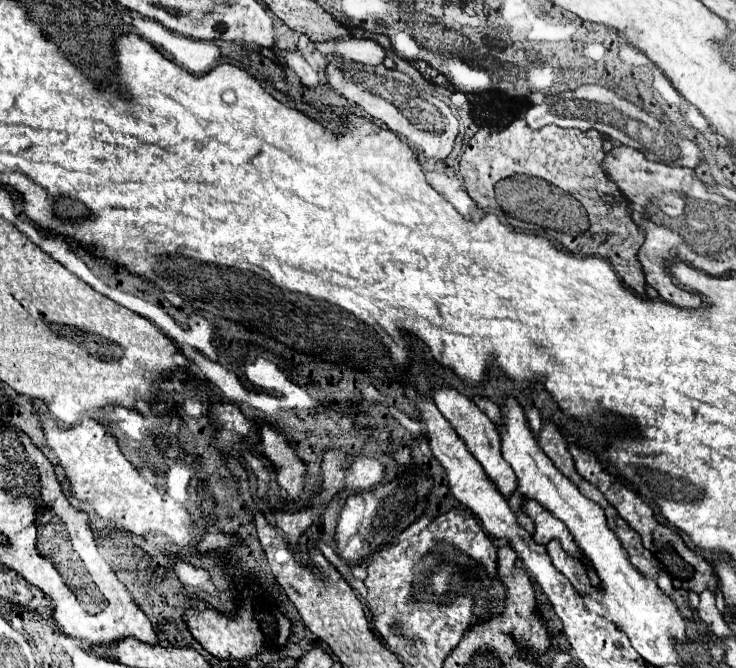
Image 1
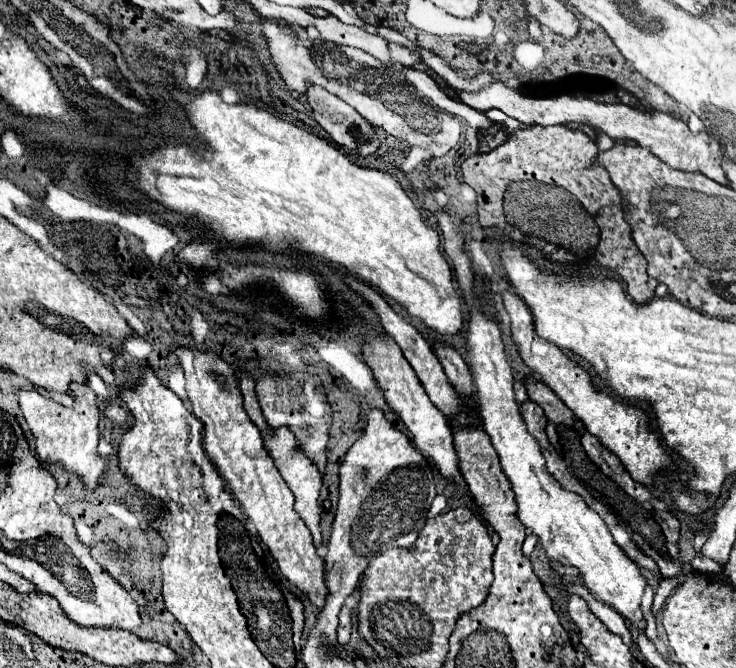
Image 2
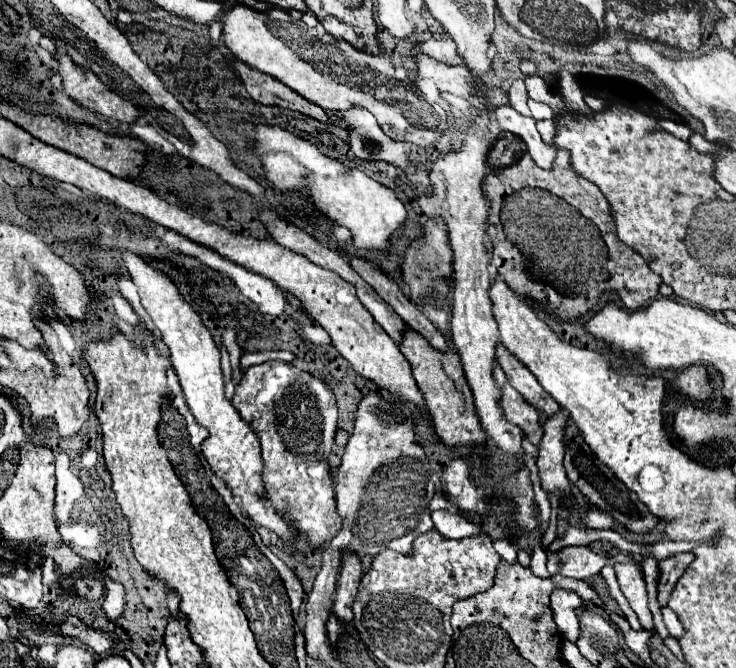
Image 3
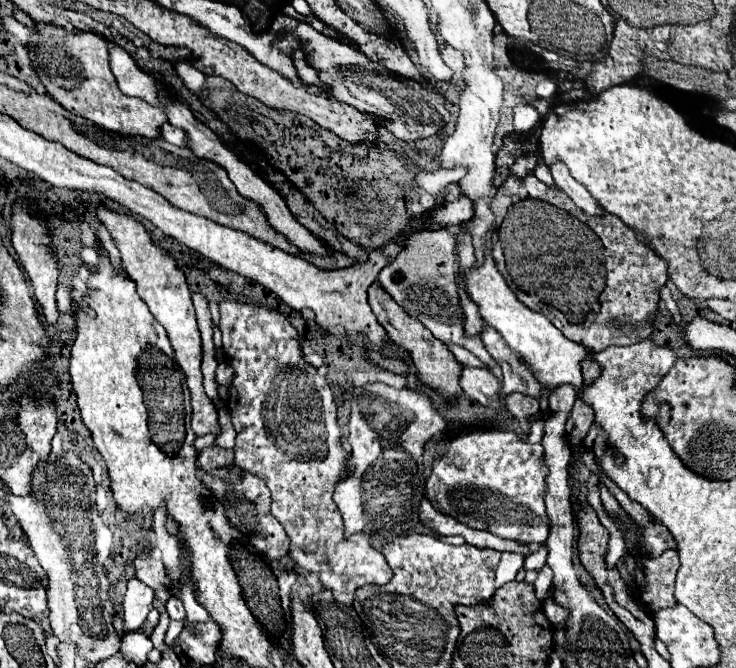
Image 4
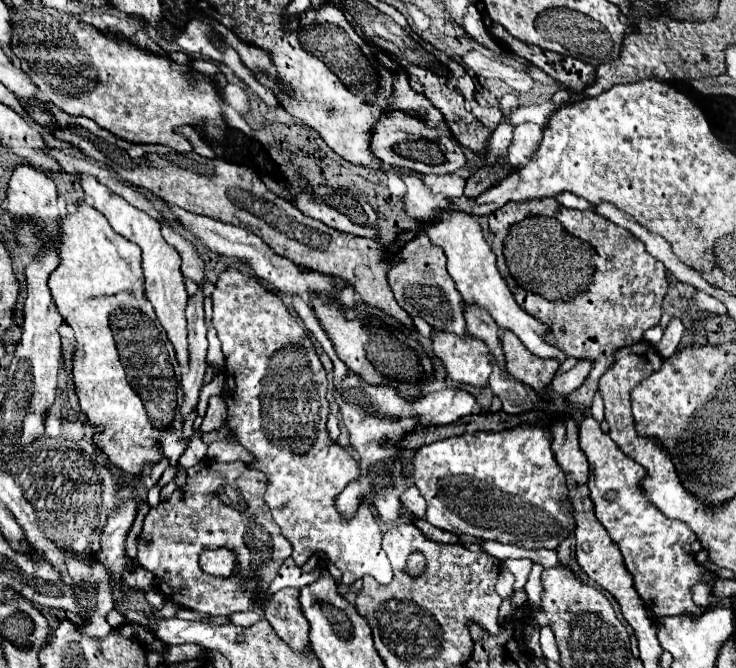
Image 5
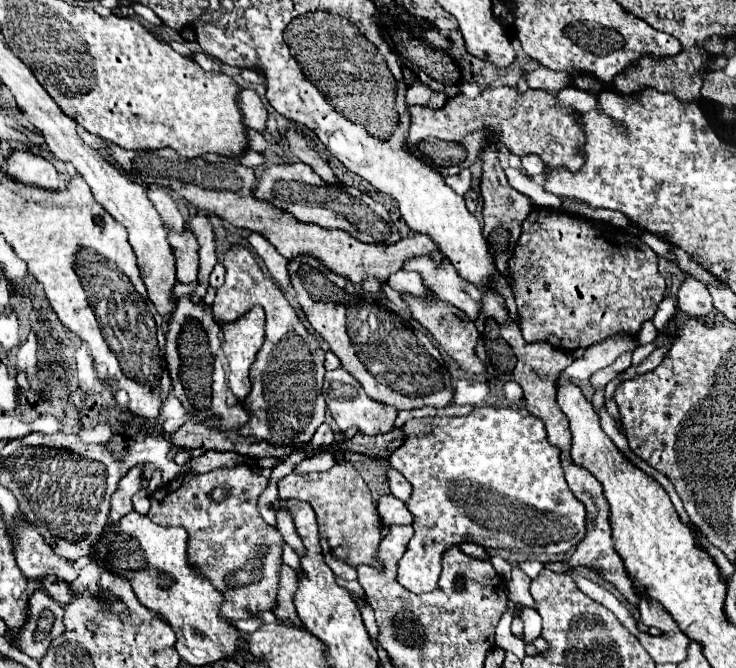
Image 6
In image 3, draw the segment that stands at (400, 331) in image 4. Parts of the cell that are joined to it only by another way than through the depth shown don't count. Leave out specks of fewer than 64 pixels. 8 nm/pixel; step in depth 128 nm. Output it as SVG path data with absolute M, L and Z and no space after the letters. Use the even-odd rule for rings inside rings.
M404 326L406 334L400 340L400 350L406 356L406 360L412 366L412 376L416 380L416 386L420 388L424 402L428 406L430 416L434 418L434 426L438 436L446 446L460 446L460 444L482 444L486 440L486 432L480 426L474 398L470 392L470 386L466 382L460 356L440 352L428 344L424 336L414 332L410 326Z

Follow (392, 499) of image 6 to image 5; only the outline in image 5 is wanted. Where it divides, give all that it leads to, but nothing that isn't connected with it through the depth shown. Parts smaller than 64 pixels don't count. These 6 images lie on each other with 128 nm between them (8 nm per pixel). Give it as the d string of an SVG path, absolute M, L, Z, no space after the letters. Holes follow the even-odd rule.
M414 518L412 524L418 526L418 530L421 530L422 534L430 540L441 543L462 544L456 534L440 530L439 528L432 526L426 520L416 520L416 518Z

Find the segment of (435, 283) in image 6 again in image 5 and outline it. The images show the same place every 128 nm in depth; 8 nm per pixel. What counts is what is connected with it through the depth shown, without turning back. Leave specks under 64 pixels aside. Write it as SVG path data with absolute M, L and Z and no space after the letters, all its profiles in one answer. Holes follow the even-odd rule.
M464 304L464 318L466 318L466 324L468 324L466 330L472 336L486 342L486 346L496 356L500 368L506 374L504 354L502 354L502 348L500 348L500 328L492 320L492 316L488 316L488 312L484 312L484 308L472 308L472 304Z

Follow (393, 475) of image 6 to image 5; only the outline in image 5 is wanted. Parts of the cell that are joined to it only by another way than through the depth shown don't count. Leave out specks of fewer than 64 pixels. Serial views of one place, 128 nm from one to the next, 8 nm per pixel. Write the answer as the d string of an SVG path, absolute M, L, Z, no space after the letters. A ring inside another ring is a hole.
M408 486L404 490L404 494L400 496L402 504L408 508L408 512L412 512L416 518L424 518L424 508L426 508L426 502L424 498L418 494L418 488L416 486Z

